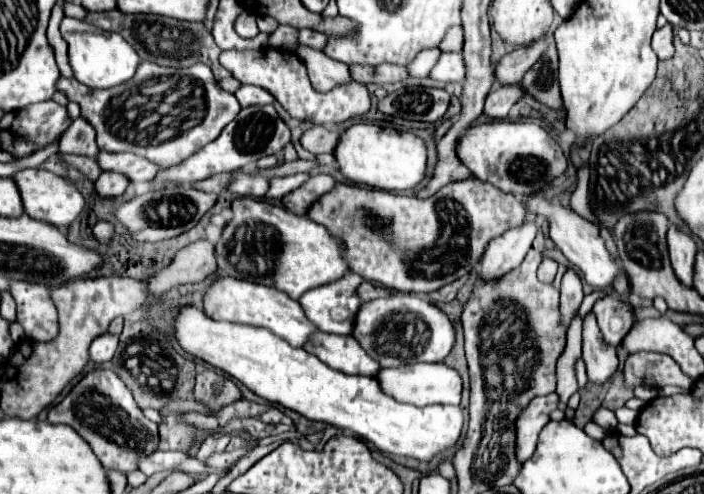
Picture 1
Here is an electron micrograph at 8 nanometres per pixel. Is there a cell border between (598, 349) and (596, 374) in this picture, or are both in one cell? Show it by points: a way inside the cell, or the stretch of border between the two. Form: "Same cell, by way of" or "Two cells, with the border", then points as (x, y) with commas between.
Same cell, by way of (598, 372)

